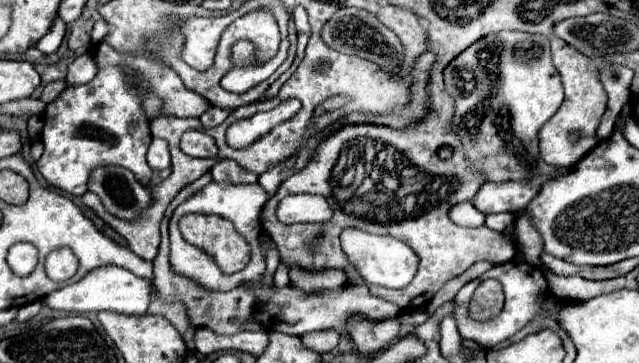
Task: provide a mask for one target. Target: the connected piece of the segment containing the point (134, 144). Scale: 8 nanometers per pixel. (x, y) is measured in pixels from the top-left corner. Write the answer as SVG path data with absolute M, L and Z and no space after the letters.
M104 41L96 47L96 57L100 61L100 73L86 85L64 89L52 103L46 105L42 113L42 133L40 141L44 145L44 153L38 159L38 171L42 177L72 195L84 195L87 192L88 177L96 167L120 165L136 175L140 183L148 183L152 171L140 171L140 161L146 161L146 151L150 147L150 121L140 113L140 97L124 85L124 73L116 69L116 65L132 65L132 69L144 69L148 77L152 77L152 85L156 85L156 93L164 97L164 113L172 113L178 117L200 117L210 103L184 87L180 77L166 69L166 65L148 59L146 53L124 55L114 51Z

